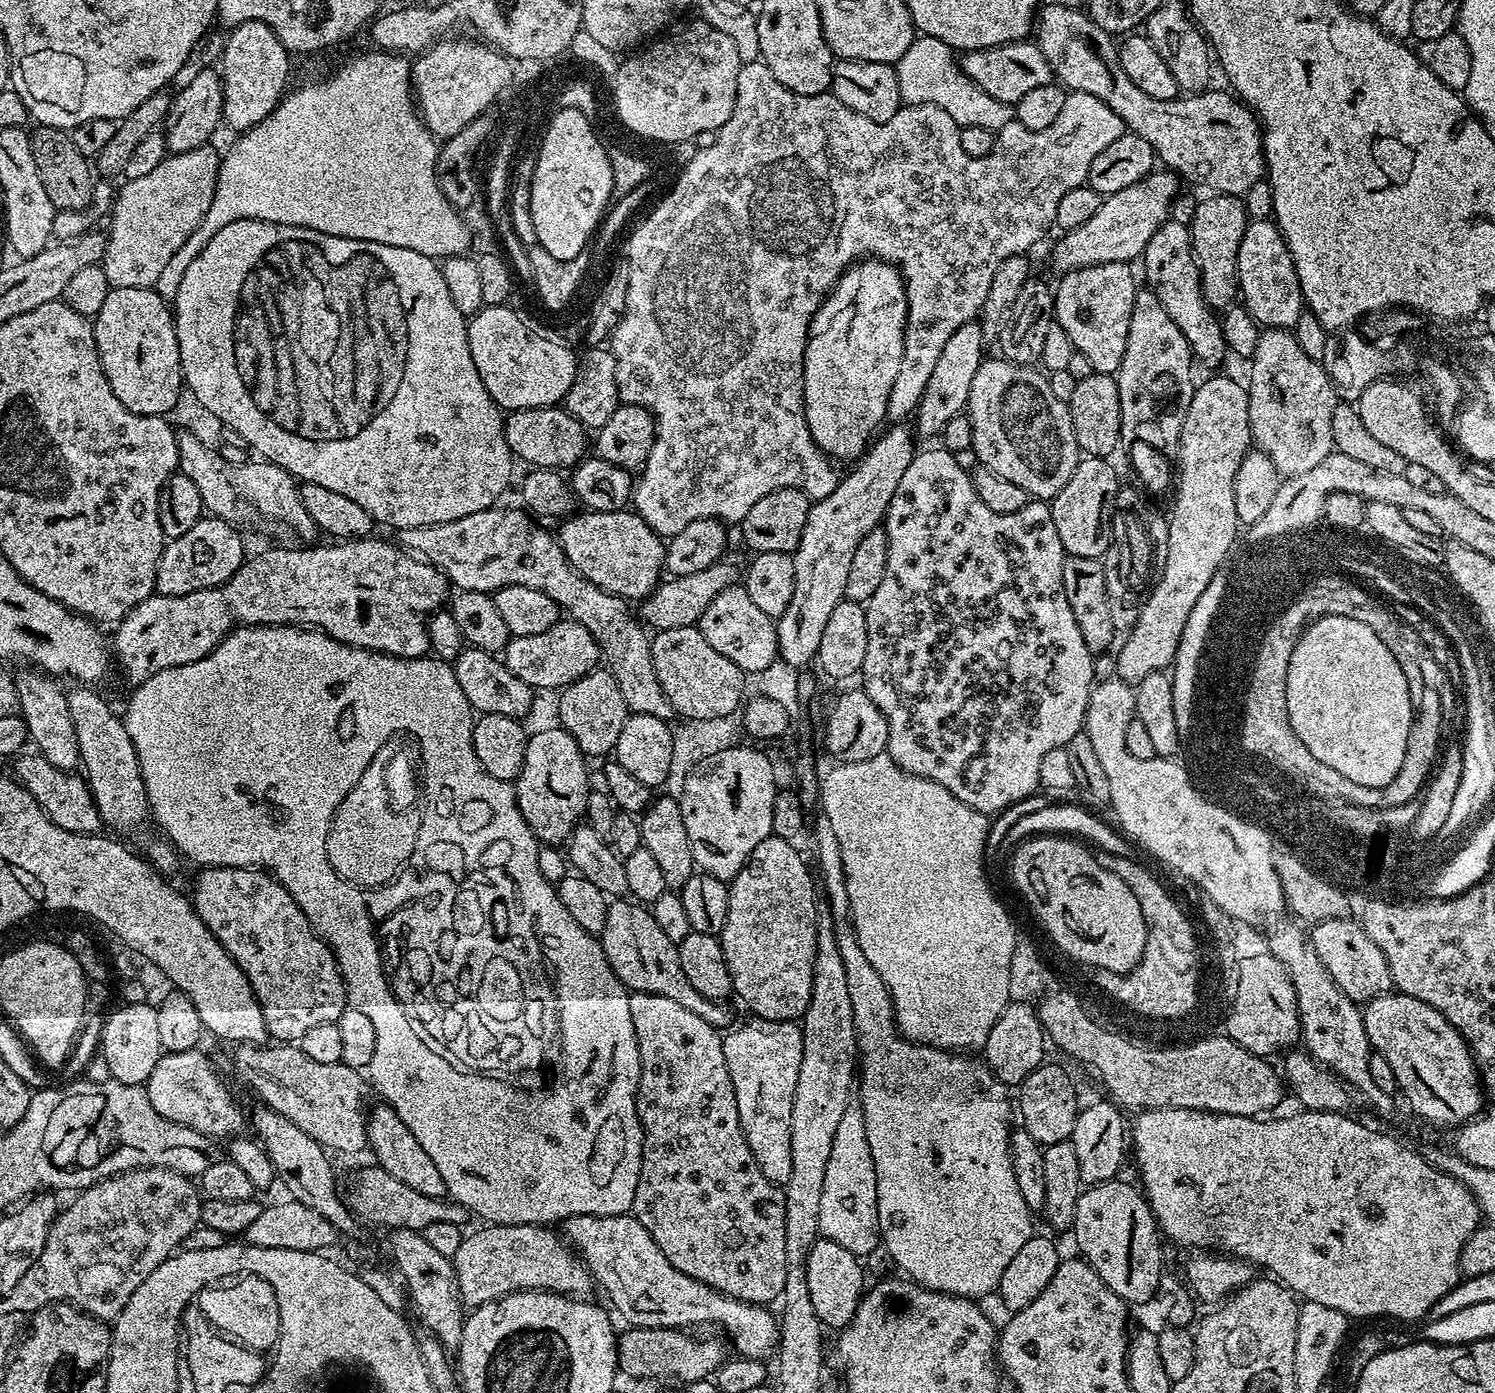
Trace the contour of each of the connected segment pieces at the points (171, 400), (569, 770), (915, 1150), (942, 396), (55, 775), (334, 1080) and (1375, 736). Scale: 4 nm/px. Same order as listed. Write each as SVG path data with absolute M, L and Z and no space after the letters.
M113 288L102 302L102 310L94 318L92 333L102 362L102 370L114 390L114 398L134 414L164 416L171 413L182 391L180 347L176 337L176 321L169 301L162 299L155 290Z
M553 726L529 735L526 758L522 758L522 770L514 783L518 810L541 845L563 845L581 823L590 791L587 763L584 751L565 728Z
M822 814L817 815L816 820L816 864L815 867L818 869L818 880L822 885L822 890L828 894L828 904L826 904L827 909L832 914L832 921L836 927L836 937L838 938L838 950L842 950L842 966L846 966L846 983L850 986L850 1002L854 1002L854 1026L856 1027L856 1038L858 1041L859 1051L862 1053L862 1067L858 1072L858 1103L861 1108L864 1109L864 1121L866 1122L866 1138L870 1142L870 1158L874 1158L874 1174L876 1175L876 1201L878 1202L878 1226L880 1227L880 1239L882 1243L890 1250L890 1258L894 1258L897 1269L907 1279L911 1280L913 1284L919 1284L921 1288L929 1288L935 1292L941 1292L942 1294L950 1294L951 1296L961 1296L967 1300L979 1301L980 1296L988 1296L999 1289L1000 1283L1002 1282L1002 1274L1006 1270L1006 1265L1008 1265L1014 1257L1018 1254L1018 1249L1025 1244L1029 1238L1034 1234L1034 1228L1032 1228L1032 1220L1034 1220L1034 1213L1028 1209L1026 1206L1026 1201L1022 1198L1021 1192L1018 1191L1018 1181L1014 1179L1014 1166L1012 1165L1012 1155L1008 1149L1008 1137L1010 1135L1010 1123L1008 1124L1008 1119L1013 1119L1014 1116L1014 1104L1008 1101L1008 1092L1010 1092L1009 1085L1006 1085L998 1079L997 1076L992 1073L987 1066L987 1063L983 1059L971 1060L971 1055L961 1054L958 1052L948 1052L944 1048L935 1048L929 1044L916 1044L913 1040L905 1040L903 1036L900 1035L896 1026L896 1015L892 1009L892 996L886 990L886 982L882 982L882 978L878 978L878 970L874 970L874 966L870 966L870 962L866 962L866 954L862 954L862 946L858 946L858 938L856 937L856 932L852 928L852 921L849 917L848 911L850 910L850 898L846 894L846 874L844 873L844 867L842 866L842 846L838 846L838 837L834 835L834 829L830 823L830 818L826 818Z
M979 323L963 324L950 334L946 346L942 350L938 363L930 374L930 382L926 382L926 390L922 390L920 405L915 410L914 428L924 436L939 437L950 418L961 415L968 407L970 386L974 382L974 374L978 374L978 366L986 358L984 352L986 333Z
M20 754L15 757L14 776L18 783L32 795L34 802L38 802L38 806L42 806L46 815L62 830L85 834L99 833L102 821L92 792L88 789L88 781L83 775L75 771L64 772L58 766L50 766L50 762L46 762L46 758L39 754L28 755Z
M238 1044L232 1056L237 1072L264 1099L261 1101L282 1114L282 1118L290 1118L298 1130L306 1130L310 1138L333 1153L365 1151L370 1119L369 1105L364 1105L364 1099L370 1093L365 1077L357 1069L342 1063L326 1066L314 1062L302 1054L299 1046L268 1047L264 1044Z
M1323 616L1320 620L1313 620L1305 628L1298 646L1294 646L1294 654L1290 654L1290 670L1286 670L1286 710L1290 714L1290 726L1294 726L1294 734L1302 738L1306 750L1310 750L1314 758L1326 762L1326 766L1338 770L1338 774L1351 778L1353 782L1359 782L1361 786L1381 788L1396 777L1398 770L1402 770L1402 758L1406 758L1406 738L1410 738L1410 726L1414 719L1414 705L1406 686L1406 678L1402 675L1402 666L1398 666L1394 654L1386 650L1382 638L1378 638L1378 634L1374 634L1374 630L1366 626L1366 622L1358 622L1349 616Z

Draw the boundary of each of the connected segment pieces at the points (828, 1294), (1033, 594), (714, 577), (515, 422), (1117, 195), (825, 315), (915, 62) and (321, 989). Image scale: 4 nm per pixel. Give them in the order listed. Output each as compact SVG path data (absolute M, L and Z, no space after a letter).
M817 1239L816 1245L810 1250L806 1262L806 1286L810 1286L810 1302L814 1302L814 1314L818 1314L821 1325L825 1329L839 1330L845 1328L854 1318L860 1301L866 1291L866 1272L861 1261L850 1250L838 1246L833 1240Z
M943 446L928 448L925 452L924 449L917 451L910 462L910 466L906 466L906 474L902 474L902 482L898 482L898 490L894 490L894 498L890 498L888 514L882 521L884 533L888 536L886 574L882 574L882 583L878 585L878 590L874 590L874 594L866 602L864 610L866 614L866 658L864 659L862 669L862 677L864 676L862 690L868 695L870 702L874 702L874 706L878 706L878 710L882 710L882 714L886 718L886 722L888 723L888 747L886 754L897 766L909 772L911 776L926 778L930 782L938 782L938 786L946 786L946 790L950 790L950 794L954 794L954 798L966 802L966 806L970 806L974 810L985 814L993 814L992 812L1000 812L1003 808L1008 808L1011 804L1016 804L1019 800L1026 799L1032 791L1037 791L1040 788L1038 769L1040 769L1043 756L1049 750L1067 748L1070 738L1074 738L1074 734L1082 731L1084 718L1087 714L1088 700L1091 698L1094 685L1094 678L1092 678L1092 660L1094 660L1094 654L1086 646L1086 638L1082 638L1082 630L1078 630L1078 622L1074 622L1074 610L1070 610L1070 602L1066 602L1066 586L1062 586L1062 566L1066 559L1066 553L1062 546L1062 538L1058 538L1058 529L1054 527L1051 507L1044 502L1030 502L1026 506L1022 506L1022 510L1014 510L1014 514L994 514L994 510L983 506L967 508L964 505L966 468L964 472L963 466L956 460L959 459Z
M732 554L725 555L724 559L716 562L714 566L708 566L706 570L701 570L699 574L665 579L656 591L651 592L639 605L639 619L652 630L699 625L706 606L710 606L710 602L714 602L714 598L718 598L722 590L739 585L741 580L742 564L739 564Z
M560 406L518 408L509 411L504 421L504 433L513 453L519 459L521 456L526 463L532 464L528 466L533 469L571 470L585 459L590 448L590 436L584 425L578 423L567 410Z
M1153 170L1149 176L1134 182L1134 186L1126 186L1126 190L1118 190L1114 194L1103 197L1098 211L1091 216L1082 226L1067 229L1064 236L1056 244L1056 268L1057 273L1072 272L1075 268L1085 268L1091 264L1105 264L1106 262L1132 262L1143 257L1144 247L1150 242L1150 238L1166 221L1170 219L1172 203L1176 201L1182 184L1177 173L1171 170Z
M865 258L859 262L853 262L840 275L839 282L828 293L828 297L821 302L820 309L812 315L812 321L808 327L806 354L804 355L804 413L806 414L806 422L810 426L810 434L814 438L814 442L829 458L835 458L837 461L855 461L857 458L863 456L869 447L870 441L874 436L872 431L880 423L885 423L888 414L890 390L894 390L894 378L898 378L898 370L902 366L902 358L904 357L904 327L907 321L908 299L906 298L906 290L904 289L904 278L901 276L899 268L894 264L887 264L885 260L875 258Z
M917 35L910 50L902 54L894 67L900 87L900 99L905 105L933 104L946 110L946 114L950 114L950 118L954 118L954 122L961 128L986 126L986 130L994 133L999 132L1002 126L1006 126L1014 118L1013 105L990 98L986 90L982 90L964 73L957 53L938 38Z
M204 868L201 873L190 891L192 904L198 918L202 918L216 941L246 974L262 1006L262 1018L266 1018L269 1037L276 1042L299 1042L306 1030L322 1026L322 1022L336 1023L348 1002L336 955L331 946L312 929L298 902L290 898L276 877L255 868Z

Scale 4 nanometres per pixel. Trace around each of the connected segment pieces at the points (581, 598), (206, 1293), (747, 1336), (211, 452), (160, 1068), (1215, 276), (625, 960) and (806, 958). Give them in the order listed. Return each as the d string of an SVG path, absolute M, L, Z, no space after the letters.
M500 507L478 510L478 514L466 514L466 518L454 522L399 529L398 543L447 574L449 585L461 592L491 594L502 586L530 586L542 590L542 594L550 594L571 619L586 626L596 639L603 663L618 682L618 690L622 690L622 698L626 698L629 713L650 714L668 720L673 715L672 703L658 682L658 674L654 674L652 641L637 613L628 609L631 608L629 601L587 580L568 561L559 539L539 528L535 524L537 521L523 507Z
M245 1273L225 1284L205 1288L196 1299L204 1317L223 1335L259 1352L273 1349L280 1338L280 1307L277 1294L265 1279Z
M571 1216L562 1224L562 1235L583 1260L593 1281L608 1295L607 1303L617 1308L629 1321L633 1328L683 1328L685 1330L704 1330L707 1324L716 1328L724 1328L723 1335L736 1347L741 1356L749 1356L755 1360L764 1360L777 1351L780 1342L780 1326L777 1317L768 1313L769 1309L762 1304L747 1304L741 1300L730 1298L694 1278L690 1274L682 1274L682 1270L674 1270L670 1266L670 1258L658 1250L658 1242L650 1238L650 1230L642 1226L635 1216Z
M183 430L177 431L176 441L180 455L179 475L194 482L198 494L202 494L208 516L227 520L233 526L249 524L272 536L297 536L300 542L317 539L318 529L303 506L300 484L285 468L267 462L233 464L227 455L219 456L215 447L200 442L194 434Z
M195 1048L161 1055L154 1073L145 1084L150 1104L167 1120L198 1130L212 1139L237 1137L243 1133L244 1126L247 1127L246 1112L244 1116L231 1090L201 1050Z
M1208 194L1205 197L1200 200L1194 222L1190 226L1192 251L1196 253L1196 263L1200 266L1200 285L1204 291L1204 301L1213 310L1223 310L1238 296L1238 246L1242 246L1242 234L1250 217L1244 209L1243 199L1239 196Z
M628 898L613 899L608 905L606 926L598 934L598 939L606 954L605 961L610 962L614 974L625 988L671 998L721 1030L733 1023L727 1003L702 998L702 994L690 986L682 971L682 962L678 962L678 946L666 938L666 933L658 927L658 922L654 922L651 911L645 905Z
M774 835L766 837L754 846L754 854L750 854L740 873L728 884L726 926L719 935L722 954L726 954L730 966L733 993L737 997L740 995L745 1006L752 1011L749 1013L761 1020L796 1022L803 1017L806 1006L810 1006L814 986L818 880L796 847L793 841Z

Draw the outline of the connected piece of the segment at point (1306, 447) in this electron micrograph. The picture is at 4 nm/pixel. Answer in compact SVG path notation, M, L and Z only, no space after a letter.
M1264 328L1260 333L1260 341L1251 357L1252 373L1246 379L1248 389L1248 413L1250 414L1250 430L1255 447L1265 452L1281 477L1306 474L1306 470L1318 466L1322 458L1333 452L1330 418L1334 418L1334 410L1338 403L1336 388L1332 379L1326 374L1321 361L1310 358L1302 346L1298 346L1295 335L1286 328Z

